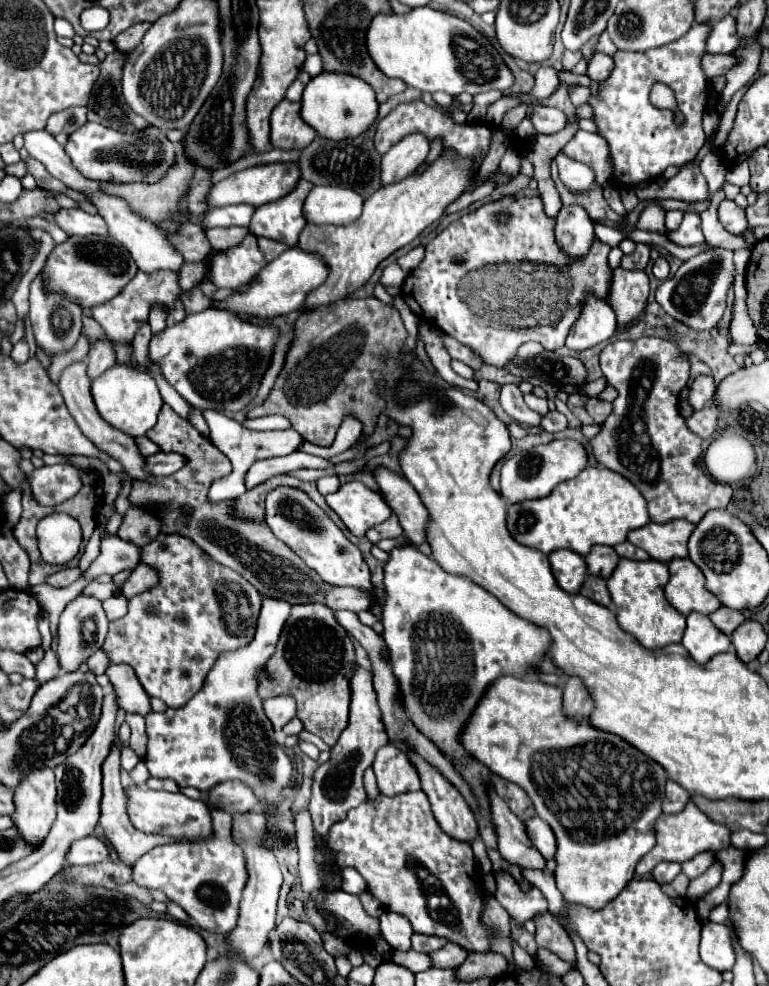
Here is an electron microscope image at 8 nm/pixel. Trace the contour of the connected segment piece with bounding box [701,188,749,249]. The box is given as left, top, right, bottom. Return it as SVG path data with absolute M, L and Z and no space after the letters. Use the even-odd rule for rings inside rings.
M720 188L711 197L711 205L709 209L705 209L701 213L701 229L703 229L703 235L705 235L705 241L711 245L711 247L723 247L723 249L749 249L747 243L743 241L743 237L739 235L733 235L729 233L717 219L717 209L719 203L725 199L725 194Z

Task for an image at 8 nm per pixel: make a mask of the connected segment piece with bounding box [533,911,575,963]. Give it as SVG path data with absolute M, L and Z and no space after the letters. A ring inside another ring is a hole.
M549 911L539 913L539 917L533 917L533 921L537 925L537 933L535 933L537 945L541 949L549 949L559 959L573 963L575 947L573 947L573 941L567 937L567 931L563 929L563 925L559 925Z

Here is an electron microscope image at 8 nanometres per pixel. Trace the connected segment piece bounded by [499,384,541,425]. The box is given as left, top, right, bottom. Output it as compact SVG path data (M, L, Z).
M507 384L501 387L499 403L501 403L503 411L513 419L519 419L519 421L531 423L531 425L539 425L541 423L541 417L535 415L535 411L531 411L525 405L525 401L521 397L521 390L517 387L517 384Z

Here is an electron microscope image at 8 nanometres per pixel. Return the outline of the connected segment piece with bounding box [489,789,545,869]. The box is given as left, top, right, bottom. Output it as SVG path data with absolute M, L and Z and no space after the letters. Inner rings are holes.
M489 789L489 801L491 801L491 823L495 827L497 845L503 859L507 859L509 863L517 863L519 867L545 869L545 859L531 845L523 821L509 811L507 803L495 793L495 789Z

